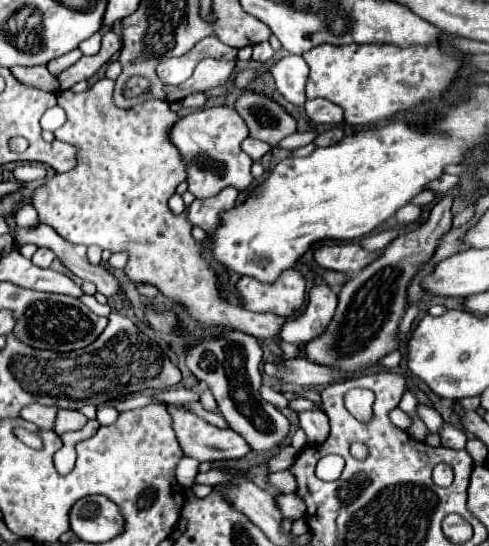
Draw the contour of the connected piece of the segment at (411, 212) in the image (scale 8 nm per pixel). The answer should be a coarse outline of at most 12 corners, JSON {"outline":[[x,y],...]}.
{"outline":[[408,204],[397,211],[400,225],[413,223],[422,207]]}

